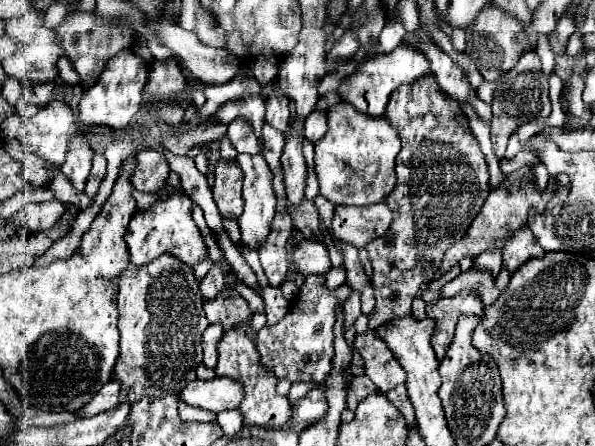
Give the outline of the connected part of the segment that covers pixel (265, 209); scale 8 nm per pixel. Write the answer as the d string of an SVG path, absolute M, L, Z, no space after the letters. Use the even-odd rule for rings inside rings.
M238 154L236 164L240 166L244 174L244 212L238 218L238 226L242 232L242 242L248 246L258 246L262 238L266 238L266 232L270 232L270 222L274 218L274 206L276 206L276 196L272 192L272 172L264 160L262 154Z

